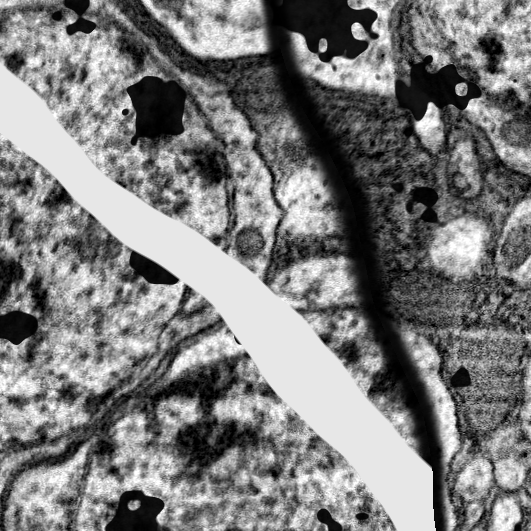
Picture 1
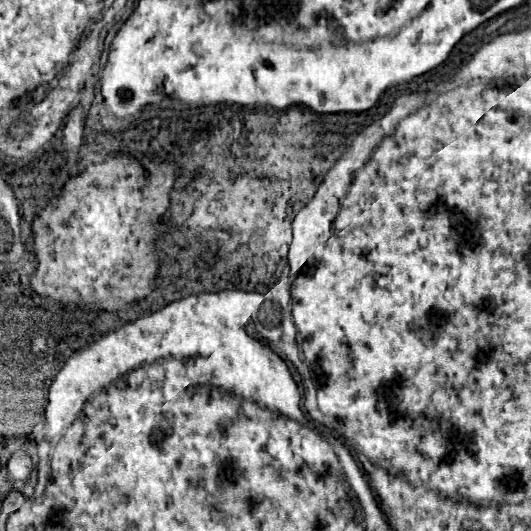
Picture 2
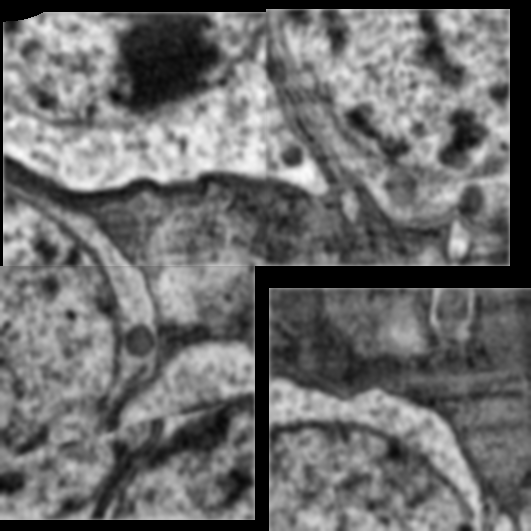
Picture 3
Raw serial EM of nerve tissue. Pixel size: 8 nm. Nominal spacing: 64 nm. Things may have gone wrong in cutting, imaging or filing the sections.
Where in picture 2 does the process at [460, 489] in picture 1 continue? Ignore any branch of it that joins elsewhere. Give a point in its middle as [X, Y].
[19, 467]

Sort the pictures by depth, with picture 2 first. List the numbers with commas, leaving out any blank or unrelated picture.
2, 3, 1

